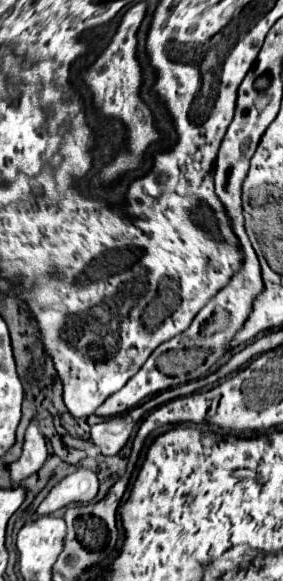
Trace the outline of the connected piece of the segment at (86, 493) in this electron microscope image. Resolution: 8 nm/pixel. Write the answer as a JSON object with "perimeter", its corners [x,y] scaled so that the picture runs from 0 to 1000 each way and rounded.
{"perimeter":[[[269,806],[254,816],[226,819],[134,871],[134,888],[184,885],[205,874],[233,874],[269,864],[318,864],[346,847],[346,823],[318,806]]]}

